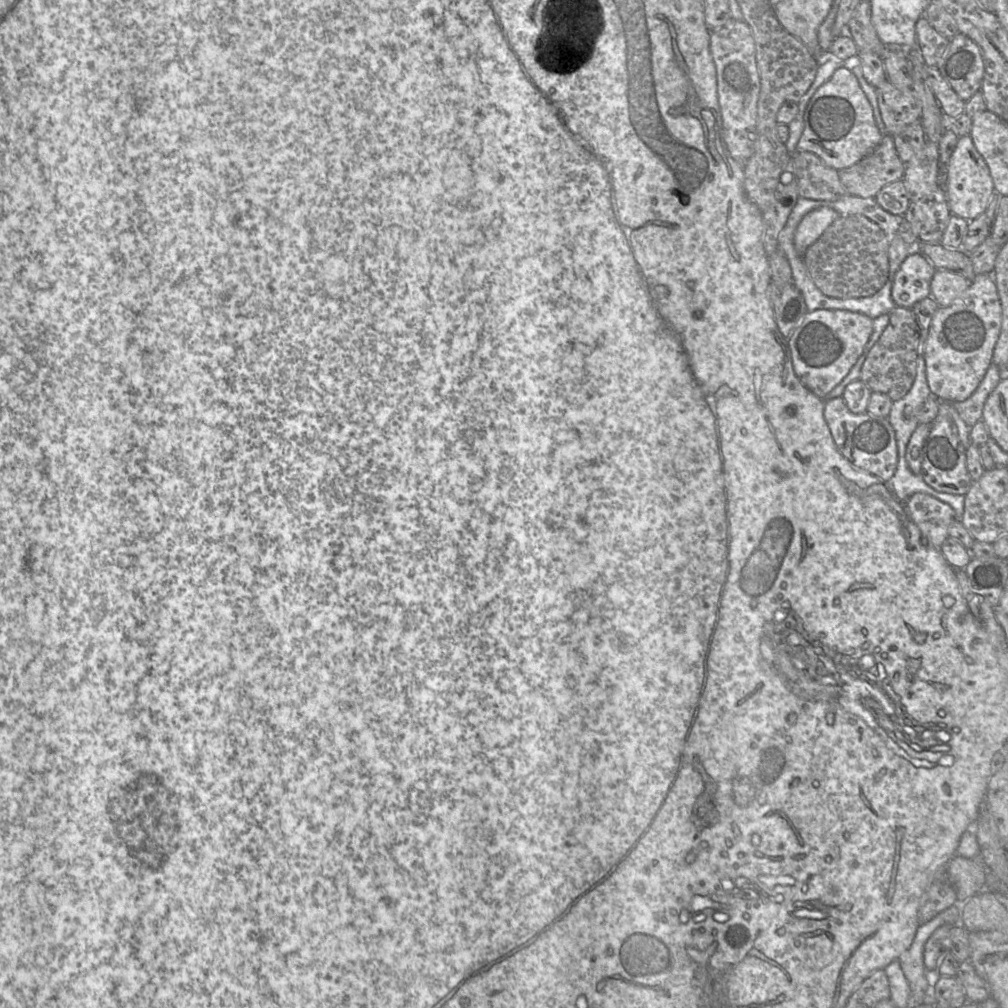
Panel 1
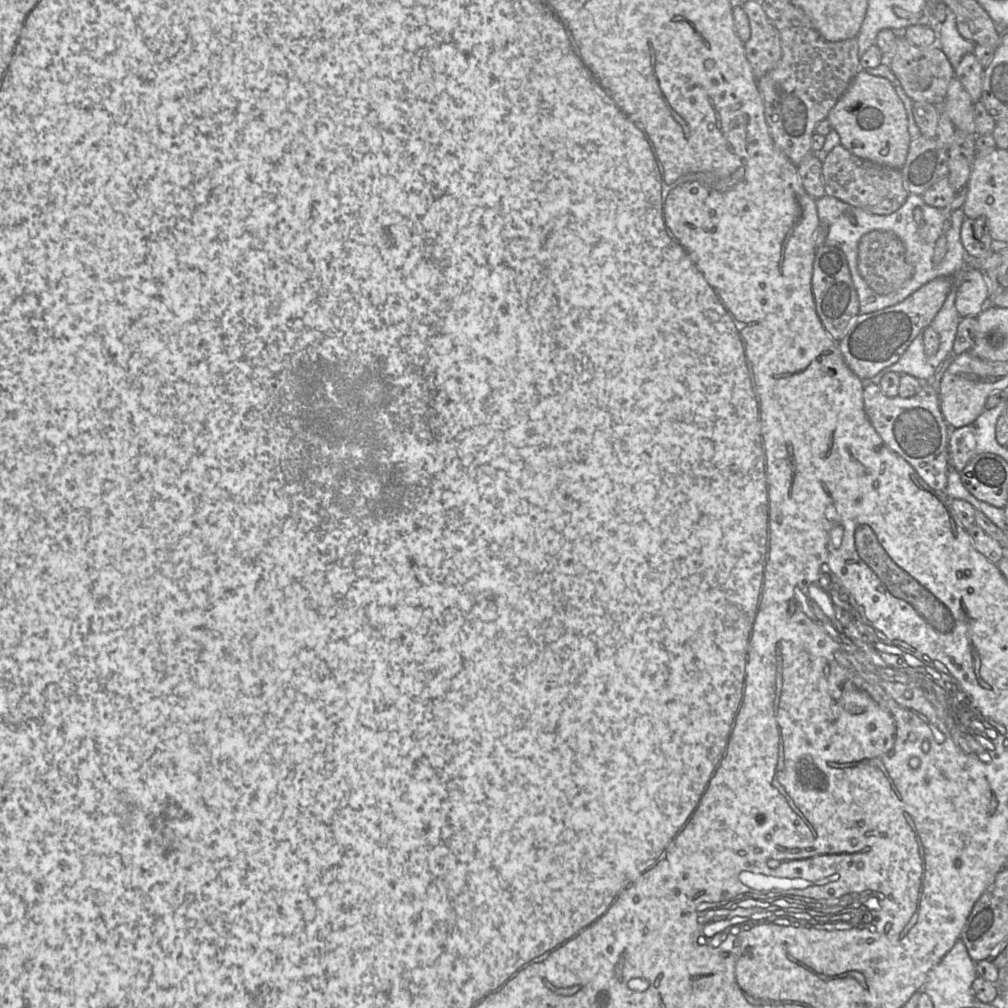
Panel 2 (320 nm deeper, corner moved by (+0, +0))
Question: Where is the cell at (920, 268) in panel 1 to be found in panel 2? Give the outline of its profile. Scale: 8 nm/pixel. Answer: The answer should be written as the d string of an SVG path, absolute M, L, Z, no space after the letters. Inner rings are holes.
M964 269L954 278L955 307L961 317L976 317L989 301L986 275L978 269Z

